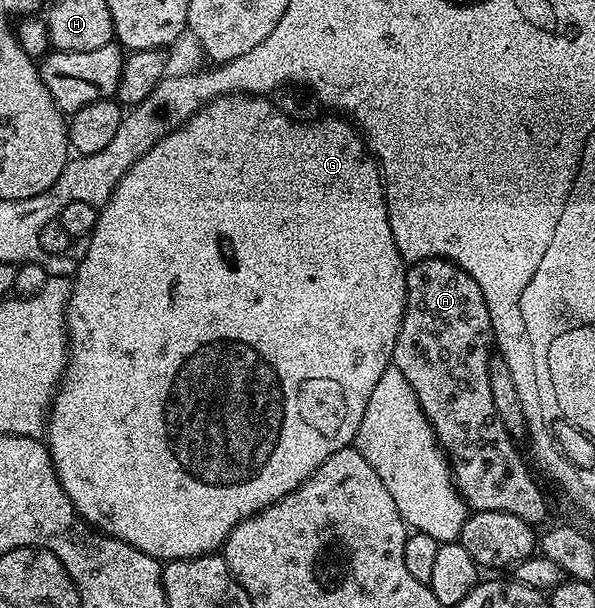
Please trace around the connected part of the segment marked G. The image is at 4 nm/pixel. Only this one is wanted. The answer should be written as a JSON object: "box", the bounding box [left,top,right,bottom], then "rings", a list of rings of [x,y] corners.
{"box":[45,95,407,561],"rings":[[[223,95],[223,96],[222,96],[222,97],[220,97],[220,99],[215,99],[215,100],[214,100],[214,101],[213,101],[213,102],[211,102],[211,103],[208,103],[208,104],[206,104],[206,105],[205,105],[205,106],[204,106],[204,107],[203,107],[203,108],[201,108],[201,109],[200,109],[200,111],[198,111],[198,112],[197,112],[197,114],[196,114],[196,115],[191,115],[191,116],[190,116],[190,117],[189,117],[189,118],[187,118],[187,122],[185,122],[185,123],[182,123],[182,125],[181,125],[181,126],[180,126],[180,127],[178,127],[178,128],[177,128],[177,129],[173,129],[173,130],[172,130],[172,131],[170,131],[170,133],[169,133],[169,134],[167,134],[167,135],[166,135],[166,136],[165,136],[165,137],[161,137],[161,141],[157,141],[157,145],[153,145],[153,149],[149,149],[149,153],[145,153],[145,154],[144,154],[144,155],[143,155],[143,156],[141,156],[141,158],[140,158],[140,159],[138,159],[138,160],[137,160],[137,161],[136,161],[136,163],[134,163],[134,164],[133,164],[133,166],[131,166],[131,167],[130,167],[130,169],[128,169],[128,170],[127,170],[127,172],[126,172],[126,173],[125,173],[125,177],[121,177],[121,181],[120,181],[120,182],[119,182],[119,184],[118,184],[118,185],[117,185],[117,189],[113,189],[113,193],[112,193],[112,194],[111,194],[111,196],[110,196],[110,197],[109,197],[109,201],[108,201],[108,202],[107,202],[107,203],[104,203],[104,204],[103,204],[103,206],[102,206],[102,208],[101,208],[101,210],[100,210],[100,211],[99,211],[99,216],[98,216],[98,217],[97,217],[97,221],[96,221],[96,222],[95,222],[95,227],[94,227],[94,228],[93,228],[93,230],[91,230],[91,233],[90,233],[90,236],[89,236],[89,238],[88,238],[88,239],[87,239],[87,240],[86,240],[86,243],[85,243],[85,246],[87,246],[87,252],[85,252],[85,253],[84,253],[84,255],[83,255],[83,260],[81,260],[81,261],[80,261],[80,263],[79,263],[79,268],[77,268],[77,269],[76,269],[76,271],[75,271],[75,275],[74,275],[74,274],[73,274],[73,282],[72,282],[72,284],[71,284],[71,296],[70,296],[70,297],[68,297],[68,299],[67,299],[67,341],[68,341],[68,344],[69,344],[69,354],[68,354],[68,357],[67,357],[67,369],[66,369],[66,371],[64,371],[64,372],[63,372],[63,377],[62,377],[62,380],[61,380],[61,386],[60,386],[60,387],[59,387],[59,388],[58,388],[58,391],[57,391],[57,394],[56,394],[56,396],[55,396],[55,398],[54,398],[54,400],[53,400],[53,402],[52,402],[52,405],[51,405],[51,410],[50,410],[50,412],[49,412],[49,418],[48,418],[48,421],[47,421],[47,426],[46,426],[46,428],[45,428],[45,442],[46,442],[46,444],[47,444],[47,452],[48,452],[48,453],[49,453],[49,454],[50,454],[50,455],[51,455],[51,460],[52,460],[52,461],[53,461],[53,465],[54,465],[54,466],[55,466],[55,472],[56,472],[56,473],[57,473],[57,477],[58,477],[58,478],[59,478],[59,480],[60,480],[60,481],[61,481],[61,485],[62,485],[62,486],[63,486],[63,488],[64,488],[64,489],[65,489],[65,493],[66,493],[66,494],[67,494],[67,495],[68,495],[68,497],[69,497],[69,498],[71,498],[71,503],[72,503],[72,504],[73,504],[73,505],[74,505],[74,507],[75,507],[75,511],[76,511],[76,513],[77,513],[77,514],[79,514],[79,515],[80,515],[80,517],[81,517],[81,518],[82,518],[82,519],[84,519],[84,520],[85,520],[85,522],[87,522],[87,523],[88,523],[88,524],[89,524],[89,525],[90,525],[90,526],[91,526],[91,527],[92,527],[92,528],[94,528],[94,530],[95,530],[95,531],[96,531],[96,532],[99,532],[99,533],[102,533],[102,534],[105,534],[105,535],[111,535],[111,536],[113,536],[113,537],[114,537],[114,539],[120,539],[120,540],[121,540],[121,541],[125,541],[125,542],[126,542],[126,543],[127,543],[127,544],[128,544],[128,545],[129,545],[129,546],[131,546],[131,547],[132,547],[132,548],[133,548],[133,549],[141,549],[141,553],[145,553],[145,554],[146,554],[146,555],[148,555],[148,556],[149,556],[149,557],[153,557],[153,558],[154,558],[154,559],[157,559],[157,560],[160,560],[160,561],[170,561],[170,560],[172,560],[172,559],[192,559],[192,558],[193,558],[193,557],[197,557],[197,556],[198,556],[198,555],[210,555],[210,554],[212,554],[212,553],[215,553],[215,552],[218,552],[218,551],[219,551],[219,550],[220,550],[220,548],[222,548],[222,546],[223,546],[223,543],[224,543],[224,542],[225,542],[225,540],[227,540],[227,538],[228,538],[228,537],[229,537],[229,533],[230,533],[230,532],[231,532],[231,531],[232,531],[232,529],[233,529],[233,528],[235,528],[235,526],[237,526],[237,525],[238,525],[238,524],[239,524],[239,523],[240,523],[240,522],[241,522],[241,521],[245,521],[245,520],[246,520],[246,519],[248,519],[248,518],[249,518],[249,517],[253,517],[253,516],[254,516],[254,515],[255,515],[255,514],[256,514],[256,513],[258,513],[258,511],[264,511],[264,509],[265,509],[265,508],[266,508],[266,507],[268,507],[268,506],[269,506],[269,505],[273,505],[273,504],[274,504],[274,503],[275,503],[275,502],[277,502],[277,501],[278,501],[278,499],[280,499],[280,498],[281,498],[281,497],[285,497],[285,496],[286,496],[286,495],[288,495],[288,494],[289,494],[289,493],[293,493],[293,489],[297,489],[297,488],[298,488],[298,487],[299,487],[299,486],[301,486],[301,484],[302,484],[302,483],[304,483],[304,481],[305,481],[305,480],[307,480],[307,479],[308,479],[308,477],[310,477],[310,475],[312,475],[312,474],[313,474],[313,472],[314,472],[314,471],[316,471],[316,470],[317,470],[317,469],[318,469],[318,468],[319,468],[319,467],[320,467],[320,466],[321,466],[321,465],[322,465],[322,464],[323,464],[323,462],[324,462],[324,461],[326,461],[326,459],[327,459],[327,458],[328,458],[328,457],[330,457],[330,455],[332,455],[332,454],[333,454],[333,453],[337,453],[337,452],[338,452],[338,451],[340,451],[340,450],[341,450],[341,449],[345,449],[345,448],[346,448],[346,447],[350,447],[350,446],[352,446],[352,444],[354,444],[354,441],[355,441],[355,434],[356,434],[356,433],[357,433],[357,429],[358,429],[358,428],[359,428],[359,426],[360,426],[360,425],[361,425],[361,417],[365,417],[365,405],[369,405],[369,393],[373,393],[373,385],[377,385],[377,381],[381,381],[381,373],[385,373],[385,369],[386,369],[386,368],[387,368],[387,367],[389,367],[389,366],[392,366],[392,363],[393,363],[393,360],[392,360],[392,357],[391,357],[391,354],[392,354],[392,353],[393,353],[393,349],[394,349],[394,348],[395,348],[395,342],[396,342],[396,341],[397,341],[397,333],[398,333],[398,332],[399,332],[399,330],[400,330],[400,329],[401,329],[401,321],[402,321],[402,320],[403,320],[403,310],[404,310],[404,309],[405,309],[405,281],[406,281],[406,280],[407,280],[407,267],[406,267],[406,266],[405,266],[405,264],[404,264],[404,262],[403,262],[403,258],[401,258],[401,257],[400,257],[400,256],[399,256],[399,250],[398,250],[398,249],[397,249],[397,245],[396,245],[396,244],[395,244],[395,242],[394,242],[394,241],[393,241],[393,233],[392,233],[392,232],[391,232],[391,230],[390,230],[390,229],[389,229],[389,217],[388,217],[388,216],[387,216],[387,198],[385,198],[385,196],[384,196],[384,195],[383,195],[383,176],[382,176],[382,174],[381,174],[381,172],[380,172],[380,170],[379,170],[379,164],[378,164],[378,162],[377,162],[377,160],[376,160],[376,158],[375,158],[375,156],[374,156],[374,154],[372,154],[372,152],[370,152],[370,151],[368,151],[368,149],[367,149],[367,145],[366,145],[366,143],[364,143],[364,142],[363,142],[363,136],[362,136],[362,134],[360,134],[360,132],[359,132],[359,131],[358,131],[358,130],[357,130],[357,128],[356,128],[356,126],[355,126],[355,124],[354,124],[354,123],[352,123],[352,122],[350,122],[350,121],[348,121],[348,120],[347,120],[347,119],[346,119],[346,118],[343,118],[343,117],[331,117],[331,118],[335,118],[335,119],[319,119],[319,120],[317,120],[317,121],[316,121],[316,123],[315,123],[315,124],[313,124],[313,125],[312,125],[312,127],[310,127],[310,125],[309,125],[309,124],[310,124],[310,122],[307,122],[307,121],[304,121],[304,122],[295,122],[295,121],[294,121],[294,120],[293,120],[293,119],[291,119],[291,118],[290,118],[290,117],[289,117],[289,116],[287,116],[287,115],[284,115],[284,114],[283,114],[283,112],[282,112],[282,111],[280,111],[280,108],[279,108],[279,107],[278,107],[278,106],[276,106],[276,104],[275,104],[275,103],[274,103],[274,105],[273,105],[273,104],[271,104],[271,103],[270,103],[270,102],[271,102],[271,101],[272,101],[272,100],[271,100],[271,99],[270,99],[270,98],[267,98],[267,97],[260,97],[260,96],[257,96],[257,95]]]}

